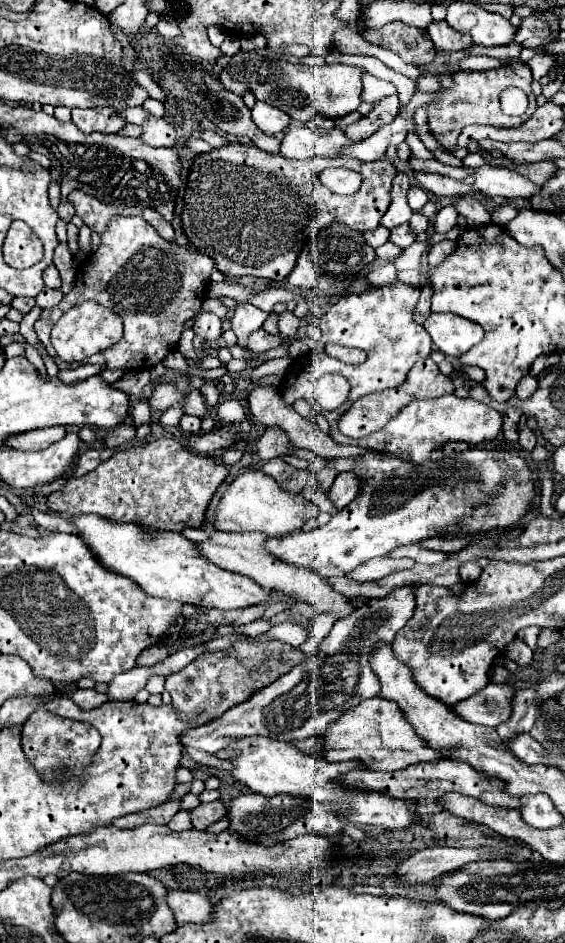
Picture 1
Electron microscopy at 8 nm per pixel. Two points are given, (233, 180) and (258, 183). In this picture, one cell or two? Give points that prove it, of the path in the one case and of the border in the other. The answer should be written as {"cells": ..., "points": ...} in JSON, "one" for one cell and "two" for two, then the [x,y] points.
{"cells":"one","points":[[246,183]]}

